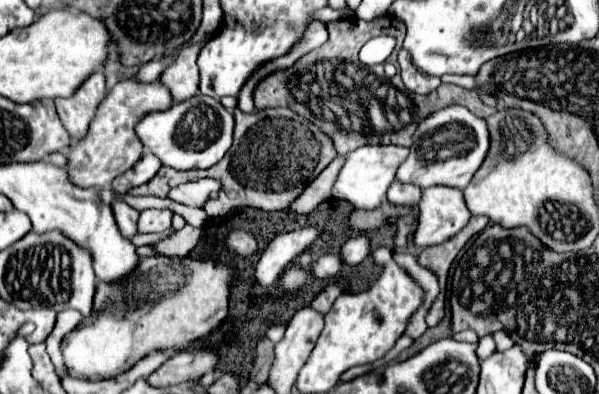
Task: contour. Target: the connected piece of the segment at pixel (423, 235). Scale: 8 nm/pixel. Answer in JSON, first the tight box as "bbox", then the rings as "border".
{"bbox":[415,185,471,245],"border":[[[445,185],[427,187],[423,189],[423,197],[419,201],[419,225],[415,231],[415,245],[439,245],[459,233],[469,219],[471,213],[465,205],[461,189]]]}

